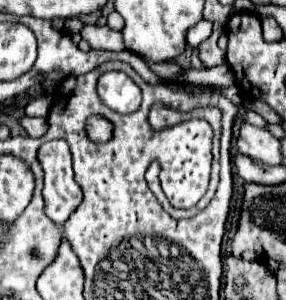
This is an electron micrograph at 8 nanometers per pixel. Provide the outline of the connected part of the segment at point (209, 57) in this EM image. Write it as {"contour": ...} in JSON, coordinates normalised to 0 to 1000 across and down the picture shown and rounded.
{"contour":[[[752,77],[745,117],[696,150],[696,197],[703,197],[710,223],[738,223],[738,217],[773,217],[773,210],[787,210],[787,177],[759,157],[766,110],[773,110],[773,83]]]}

